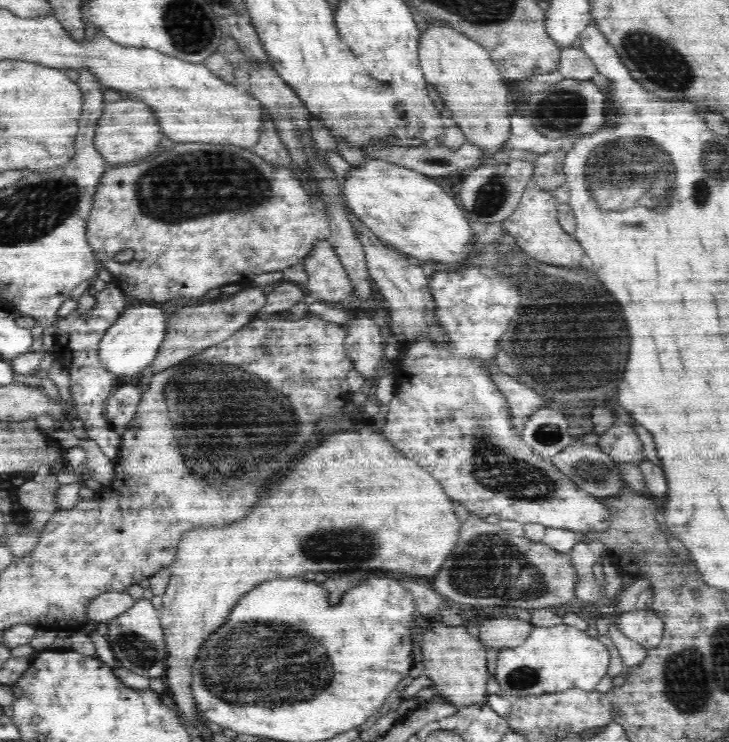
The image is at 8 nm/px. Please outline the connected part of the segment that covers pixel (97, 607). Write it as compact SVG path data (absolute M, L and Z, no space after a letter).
M100 592L82 604L83 619L109 623L128 610L133 602L134 599L126 592Z

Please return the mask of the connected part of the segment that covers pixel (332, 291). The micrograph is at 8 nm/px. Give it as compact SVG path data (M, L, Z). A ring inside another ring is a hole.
M328 239L314 240L302 263L308 275L305 285L308 293L327 303L353 301L347 273Z

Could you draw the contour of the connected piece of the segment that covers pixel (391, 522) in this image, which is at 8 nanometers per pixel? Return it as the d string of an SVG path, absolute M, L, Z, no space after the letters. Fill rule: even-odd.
M362 426L358 430L340 430L336 434L324 436L298 462L294 462L292 468L280 476L280 480L268 482L264 486L262 496L258 498L258 502L240 520L236 520L232 524L226 524L226 526L198 526L198 528L192 526L192 530L186 530L182 534L182 538L180 538L180 542L175 548L174 560L168 566L170 578L168 584L166 584L166 590L161 596L162 608L159 611L159 620L168 646L164 682L168 684L169 691L172 693L171 698L166 700L177 703L179 709L183 710L185 717L189 718L194 724L204 725L191 695L190 661L194 661L195 654L198 653L203 638L208 637L209 633L212 633L216 628L219 628L219 625L223 624L224 617L230 612L230 608L234 606L234 600L238 600L238 596L242 596L242 592L246 592L246 590L254 588L256 584L260 584L260 582L274 576L302 574L302 572L310 572L310 570L312 572L338 572L338 570L342 570L344 574L352 574L352 572L358 572L358 570L388 570L388 572L412 574L412 576L428 576L428 574L438 572L443 560L446 560L450 548L454 546L454 536L458 536L458 528L460 528L460 522L456 520L456 516L452 512L452 504L450 504L450 500L446 500L440 484L430 476L430 472L426 468L422 468L414 460L402 456L394 448L394 444L388 438L384 438L380 432L376 432L370 426Z

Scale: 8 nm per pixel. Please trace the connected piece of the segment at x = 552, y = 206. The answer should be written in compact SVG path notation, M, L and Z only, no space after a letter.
M530 182L524 189L516 211L510 218L502 220L500 225L502 225L503 232L510 234L528 256L548 262L548 264L561 264L568 267L573 264L578 267L582 260L583 248L575 237L564 232L558 223L559 204L551 189Z

